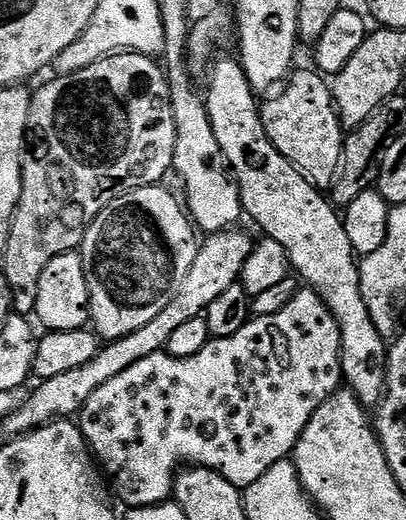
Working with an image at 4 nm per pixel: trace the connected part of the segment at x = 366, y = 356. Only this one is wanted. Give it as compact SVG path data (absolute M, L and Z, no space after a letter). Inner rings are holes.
M222 56L209 66L210 78L206 81L204 100L208 119L211 121L216 141L220 145L220 151L223 152L229 171L237 182L245 216L247 218L250 216L266 232L263 234L269 240L280 243L280 247L284 247L290 260L291 270L309 288L322 296L322 301L332 311L340 327L340 359L345 384L349 392L358 396L358 402L363 407L377 406L386 391L388 341L376 331L376 325L372 323L372 317L368 315L368 307L364 307L358 274L359 262L356 260L352 243L348 243L346 222L340 216L339 210L328 200L327 194L317 189L312 183L308 183L308 179L304 179L304 175L300 175L296 166L288 159L284 159L284 155L280 155L280 151L276 151L276 147L268 139L262 122L259 98L248 83L248 75L244 75L241 60L233 56L232 58L220 57Z

